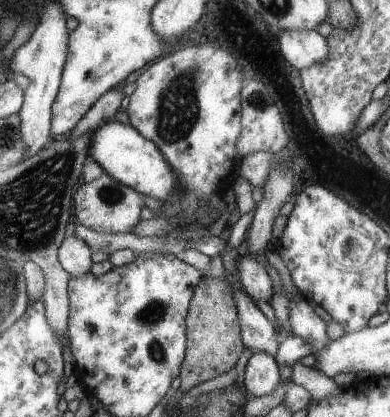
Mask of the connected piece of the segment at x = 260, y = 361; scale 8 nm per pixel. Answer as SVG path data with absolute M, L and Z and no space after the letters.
M268 352L248 354L241 369L240 383L253 397L265 397L279 386L281 374L276 358Z

